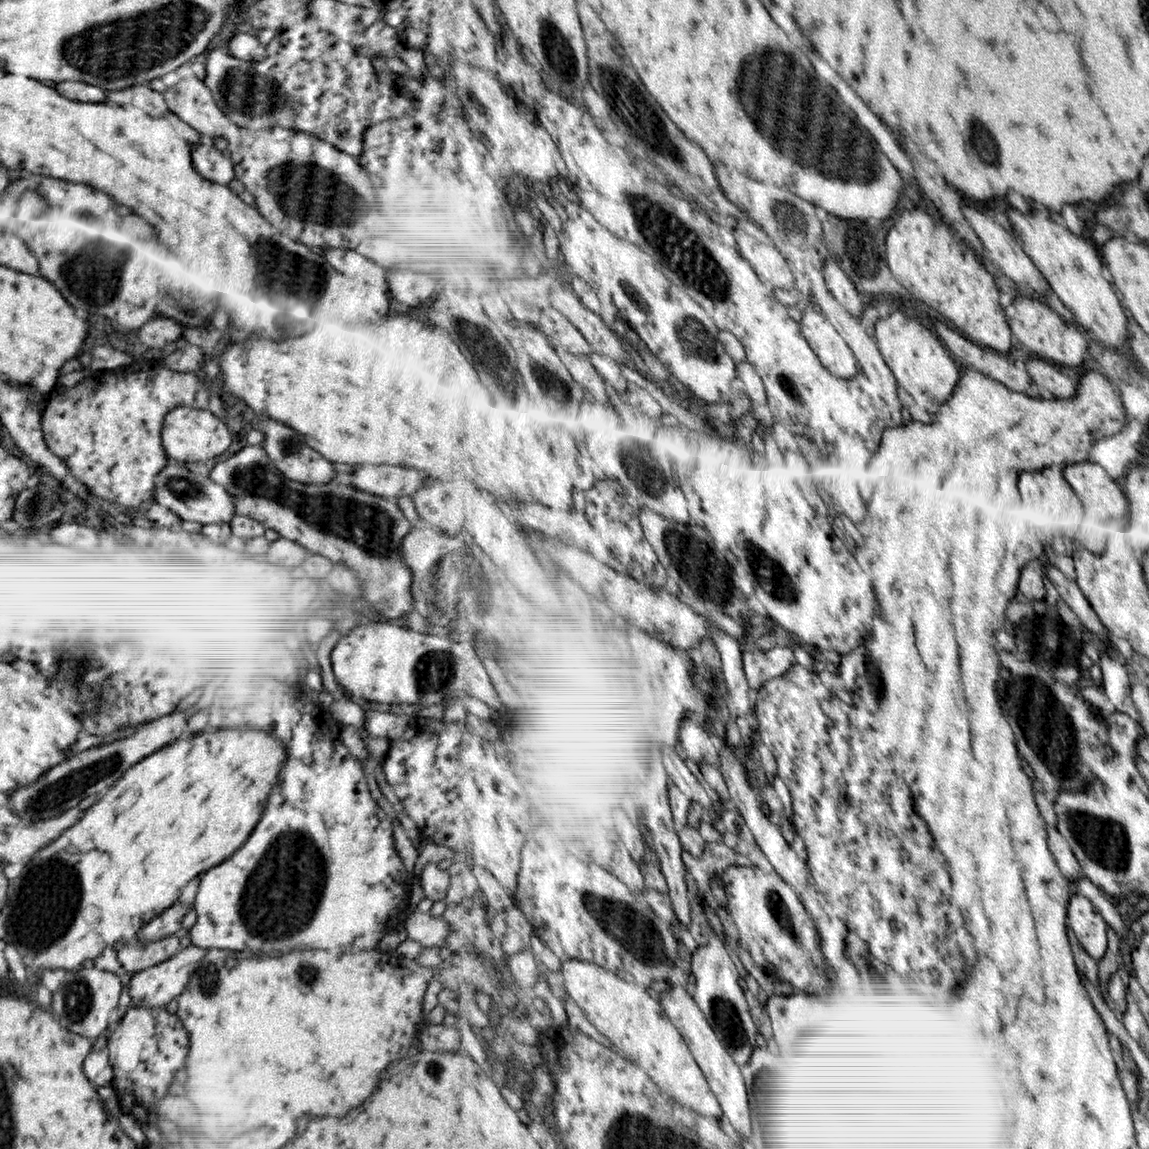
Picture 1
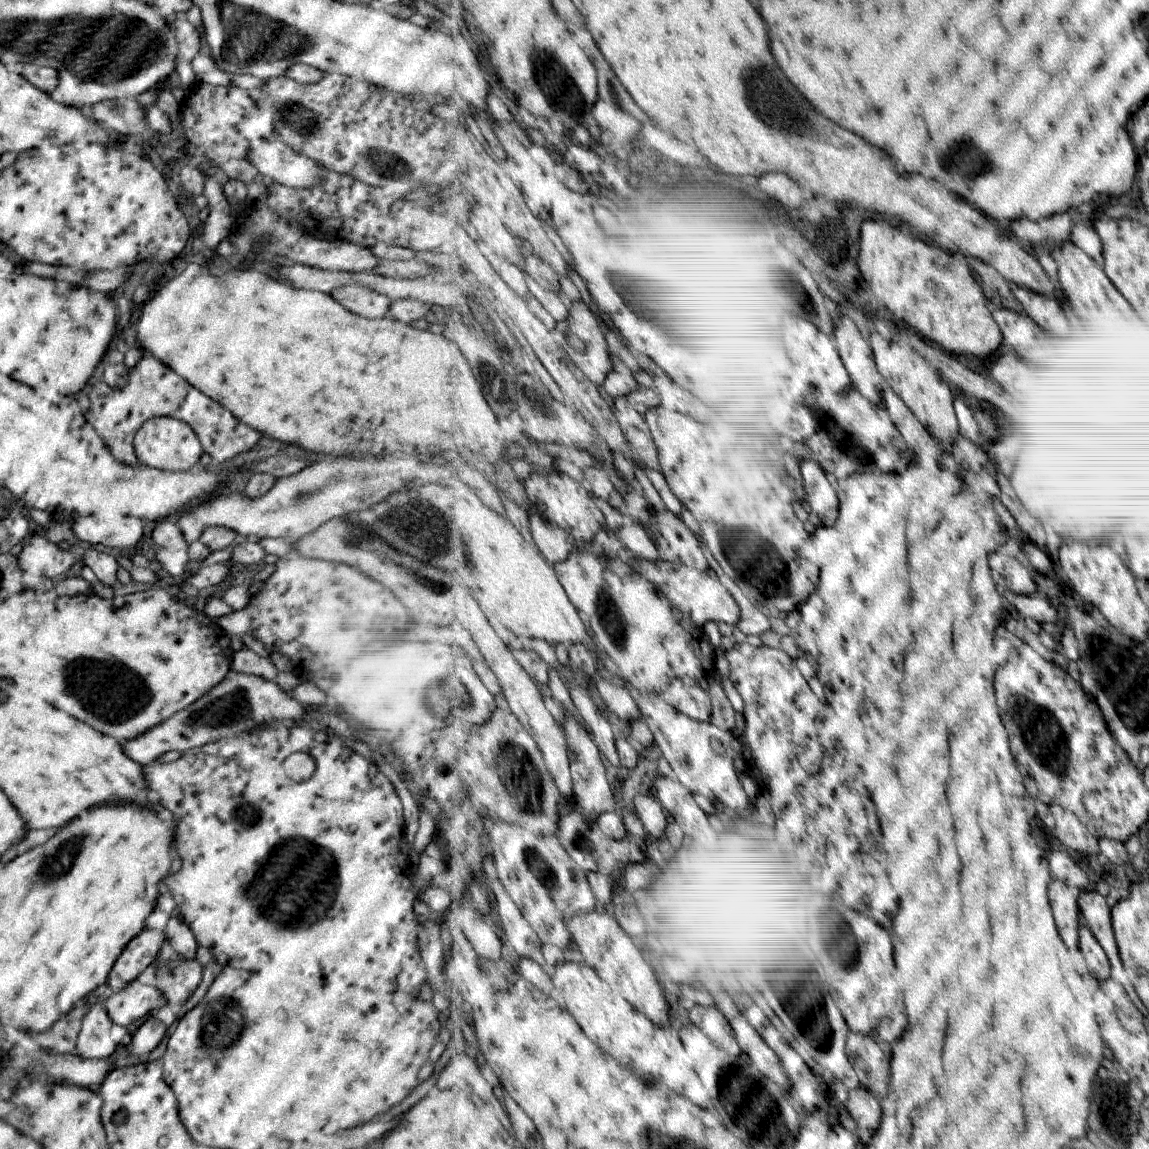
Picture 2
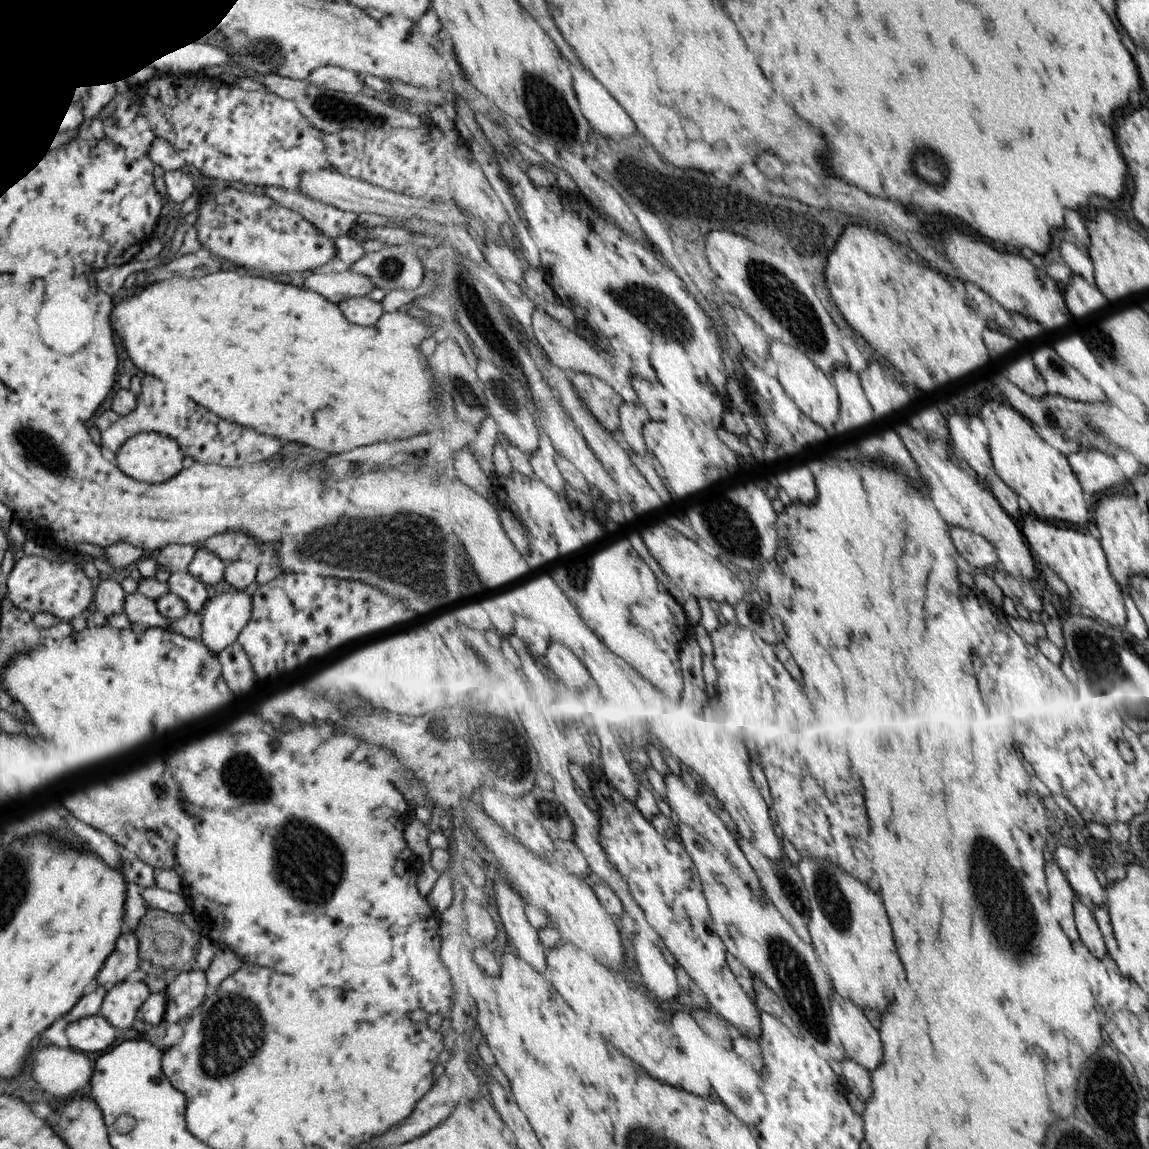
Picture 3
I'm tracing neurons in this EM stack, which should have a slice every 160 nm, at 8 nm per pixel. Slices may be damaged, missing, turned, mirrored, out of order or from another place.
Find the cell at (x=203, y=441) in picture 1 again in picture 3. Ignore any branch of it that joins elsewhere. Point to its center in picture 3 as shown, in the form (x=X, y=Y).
(x=153, y=457)

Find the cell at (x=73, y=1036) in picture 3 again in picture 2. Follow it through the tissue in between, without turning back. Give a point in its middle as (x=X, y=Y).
(x=93, y=1042)

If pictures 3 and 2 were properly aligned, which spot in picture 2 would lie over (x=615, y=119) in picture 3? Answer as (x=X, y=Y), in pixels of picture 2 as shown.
(x=623, y=115)

